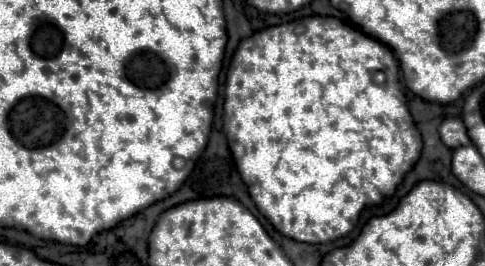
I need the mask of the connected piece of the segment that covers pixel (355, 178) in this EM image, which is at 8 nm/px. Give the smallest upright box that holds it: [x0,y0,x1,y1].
[223,16,421,244]

